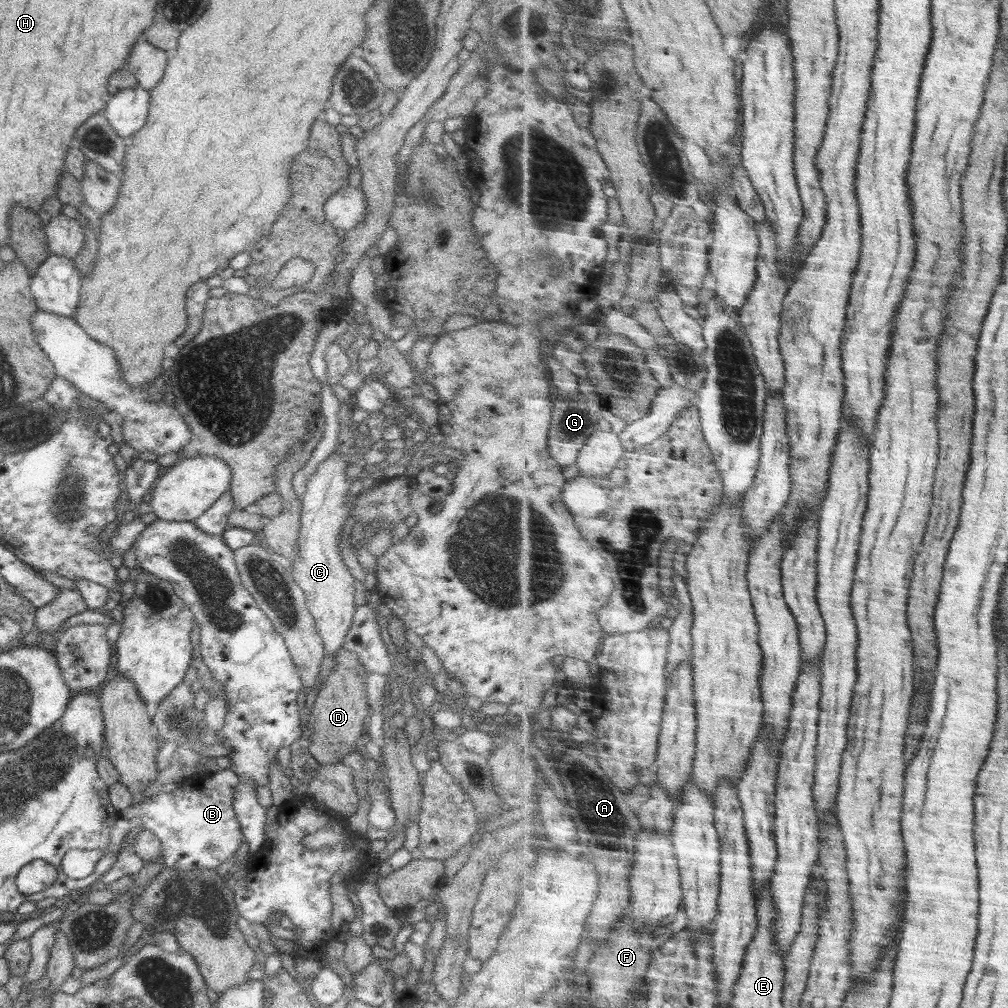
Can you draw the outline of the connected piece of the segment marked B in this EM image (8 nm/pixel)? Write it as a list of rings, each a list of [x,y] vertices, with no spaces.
[[[229,769],[214,770],[214,773],[197,772],[191,780],[183,783],[182,791],[161,792],[151,798],[143,798],[119,812],[119,820],[110,829],[107,850],[70,848],[60,862],[62,872],[74,879],[91,875],[100,857],[106,851],[118,854],[126,833],[139,826],[154,833],[161,842],[164,868],[176,873],[192,873],[196,869],[214,870],[234,856],[244,839],[233,809],[234,793],[239,784],[240,779]]]

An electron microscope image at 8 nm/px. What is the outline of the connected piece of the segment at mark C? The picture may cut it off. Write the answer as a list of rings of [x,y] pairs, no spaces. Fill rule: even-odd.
[[[334,451],[316,466],[315,472],[308,478],[301,501],[297,559],[291,562],[291,573],[296,584],[304,591],[307,609],[315,620],[318,636],[324,642],[320,681],[325,681],[336,668],[334,656],[340,648],[344,648],[344,638],[350,630],[349,626],[353,624],[356,610],[355,578],[344,563],[338,547],[342,526],[351,514],[353,504],[349,492],[351,482],[346,475],[348,464],[342,454]]]

